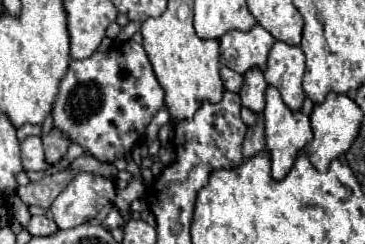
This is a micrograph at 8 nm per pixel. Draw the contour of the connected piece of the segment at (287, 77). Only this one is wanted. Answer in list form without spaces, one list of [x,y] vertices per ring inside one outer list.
[[[276,42],[268,56],[268,68],[264,72],[266,82],[282,94],[284,104],[298,112],[306,98],[302,90],[304,76],[304,52],[300,46],[290,46],[284,42]]]

